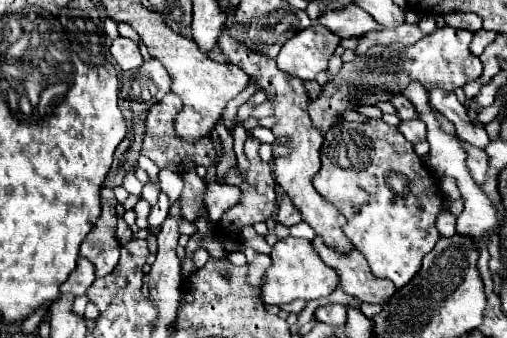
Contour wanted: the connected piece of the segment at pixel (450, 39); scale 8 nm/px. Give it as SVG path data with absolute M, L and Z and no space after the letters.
M446 25L426 35L416 45L376 45L364 55L356 55L354 61L342 65L338 75L328 79L320 95L310 101L308 111L314 127L326 133L330 127L334 127L334 123L342 121L340 113L350 111L354 105L376 105L378 101L390 101L394 95L400 95L412 81L422 83L426 91L438 87L444 93L476 81L482 75L482 61L470 53L470 41L470 31Z

